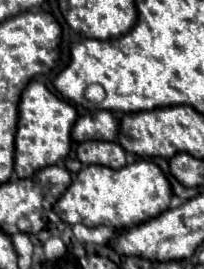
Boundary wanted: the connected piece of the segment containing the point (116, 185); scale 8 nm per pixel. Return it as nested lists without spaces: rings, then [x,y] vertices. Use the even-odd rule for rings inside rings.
[[[136,161],[122,169],[110,169],[102,165],[82,167],[68,191],[54,205],[54,213],[68,225],[82,223],[86,227],[114,227],[126,229],[140,225],[168,209],[172,199],[172,187],[162,169],[152,161]]]

